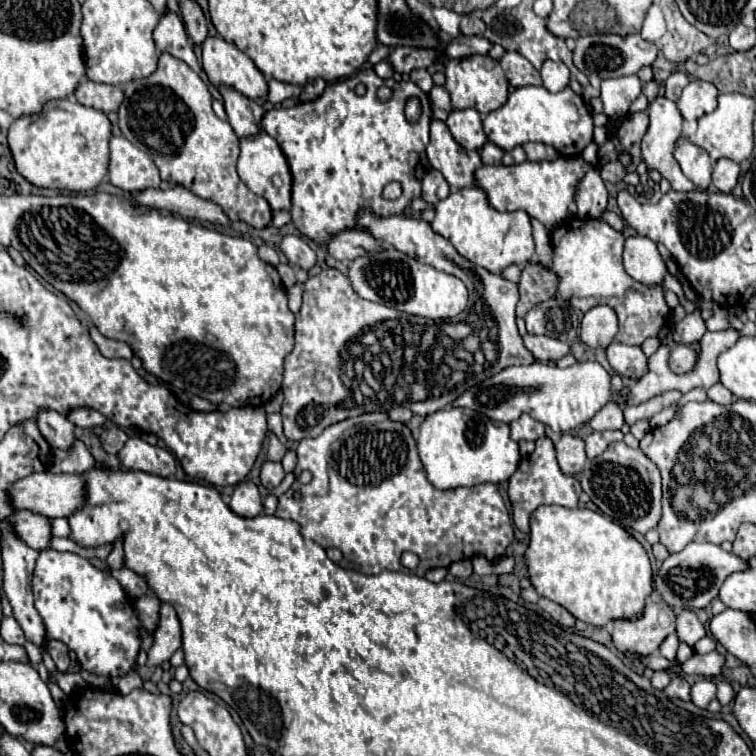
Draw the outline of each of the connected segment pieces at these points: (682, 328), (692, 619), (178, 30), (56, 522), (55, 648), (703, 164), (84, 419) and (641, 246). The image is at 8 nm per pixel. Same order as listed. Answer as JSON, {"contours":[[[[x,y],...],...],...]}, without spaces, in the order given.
{"contours":[[[[699,309],[693,315],[687,315],[679,323],[675,323],[672,329],[672,335],[677,336],[677,343],[689,345],[689,343],[697,343],[701,341],[701,337],[705,335],[707,327],[705,321],[701,319]]],[[[685,609],[681,615],[677,615],[677,635],[683,639],[689,647],[695,647],[695,643],[707,635],[705,627],[699,623],[695,611]]],[[[165,11],[159,19],[159,25],[153,31],[153,39],[159,51],[167,51],[173,57],[185,61],[193,71],[201,73],[203,71],[200,63],[197,63],[193,45],[185,33],[185,25],[183,19],[173,13],[173,11]]],[[[53,519],[53,535],[55,537],[69,537],[71,535],[71,527],[67,519]]],[[[51,641],[51,643],[47,643],[47,651],[49,651],[51,659],[55,661],[57,669],[61,673],[65,673],[67,667],[69,667],[69,651],[67,651],[67,647],[61,641]]],[[[681,137],[677,141],[677,151],[675,151],[675,159],[681,167],[681,171],[699,187],[699,189],[707,189],[711,183],[711,163],[709,163],[709,155],[705,149],[697,147],[695,143],[691,143],[687,137]]],[[[75,409],[75,411],[69,413],[69,419],[71,419],[73,425],[85,427],[85,429],[101,427],[101,425],[105,425],[105,421],[107,421],[99,411],[93,411],[93,409]]],[[[641,235],[627,237],[625,251],[623,251],[623,265],[625,271],[639,283],[645,283],[649,287],[663,285],[665,275],[669,273],[665,267],[663,257],[657,251],[657,245]]]]}

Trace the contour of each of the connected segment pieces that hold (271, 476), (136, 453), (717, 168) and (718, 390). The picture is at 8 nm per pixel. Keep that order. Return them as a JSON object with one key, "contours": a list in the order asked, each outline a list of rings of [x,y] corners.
{"contours":[[[[265,461],[261,467],[261,485],[265,489],[275,489],[285,477],[285,471],[281,467],[281,463],[273,463],[273,461]]],[[[131,437],[119,451],[119,461],[129,471],[145,471],[169,477],[175,473],[175,457],[161,447],[153,447],[141,437]]],[[[719,159],[713,165],[713,185],[723,191],[731,193],[731,189],[737,185],[739,179],[739,165],[731,159]]],[[[721,383],[713,385],[709,391],[707,391],[707,397],[719,405],[731,405],[733,403],[733,393],[729,389],[725,389]]]]}

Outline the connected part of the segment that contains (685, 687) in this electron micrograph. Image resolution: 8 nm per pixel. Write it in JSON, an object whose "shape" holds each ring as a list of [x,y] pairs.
{"shape":[[[673,677],[671,683],[665,687],[665,695],[669,699],[681,699],[689,701],[689,683],[683,677]]]}

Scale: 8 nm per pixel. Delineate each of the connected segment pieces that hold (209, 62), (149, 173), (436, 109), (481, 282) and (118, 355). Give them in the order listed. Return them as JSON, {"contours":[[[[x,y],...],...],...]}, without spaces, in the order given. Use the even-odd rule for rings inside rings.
{"contours":[[[[207,37],[203,43],[203,69],[217,89],[221,85],[233,87],[249,99],[263,99],[269,93],[267,79],[253,65],[253,61],[241,53],[235,45],[221,37]]],[[[111,137],[111,161],[109,181],[123,191],[145,191],[159,189],[161,177],[157,165],[149,155],[129,143],[125,137]]],[[[433,87],[431,93],[429,93],[429,103],[431,103],[431,111],[433,111],[433,117],[439,119],[439,121],[445,121],[447,115],[453,111],[451,107],[451,99],[449,99],[449,93],[445,91],[445,87]]],[[[361,209],[355,217],[355,229],[371,235],[379,243],[393,245],[421,263],[459,277],[469,289],[469,305],[453,323],[431,321],[353,297],[355,293],[349,279],[337,269],[323,269],[319,275],[309,277],[303,285],[303,305],[295,315],[295,347],[285,357],[281,387],[285,401],[281,417],[287,439],[301,441],[305,437],[317,437],[323,429],[343,419],[363,413],[387,413],[393,407],[409,407],[413,413],[425,417],[445,409],[463,391],[505,367],[535,363],[515,325],[515,305],[519,301],[517,283],[493,275],[461,257],[455,247],[433,233],[431,225],[423,219],[409,215],[379,217],[371,209]],[[379,321],[383,321],[381,331],[375,333],[379,347],[367,347],[365,339],[363,343],[361,339],[349,341],[351,335],[363,335],[365,327]],[[405,327],[413,327],[413,331],[409,331],[409,335],[413,335],[413,351],[405,351]]],[[[91,325],[89,331],[91,331],[93,343],[97,345],[97,349],[99,349],[105,357],[109,357],[109,359],[131,359],[131,357],[133,357],[133,351],[131,351],[131,347],[129,347],[127,343],[115,341],[115,339],[109,339],[109,337],[103,337],[103,335],[97,331],[97,327],[93,327],[93,325]]]]}

